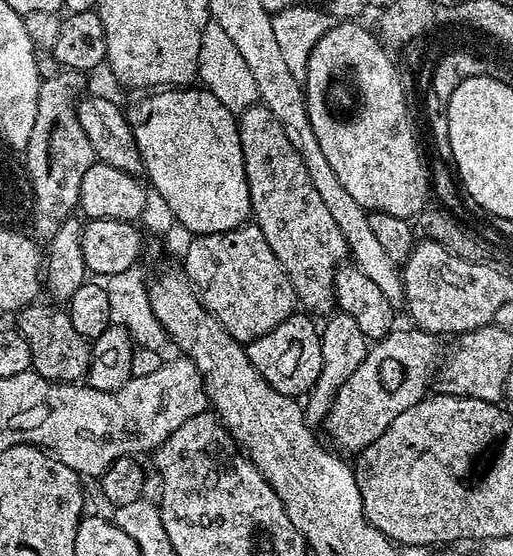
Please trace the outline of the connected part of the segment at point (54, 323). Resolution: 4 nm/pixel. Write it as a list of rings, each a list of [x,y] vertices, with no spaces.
[[[31,304],[17,311],[16,328],[28,340],[28,352],[32,352],[30,365],[35,374],[49,382],[77,383],[85,379],[86,370],[90,367],[91,343],[80,332],[76,332],[69,313],[65,309]]]

